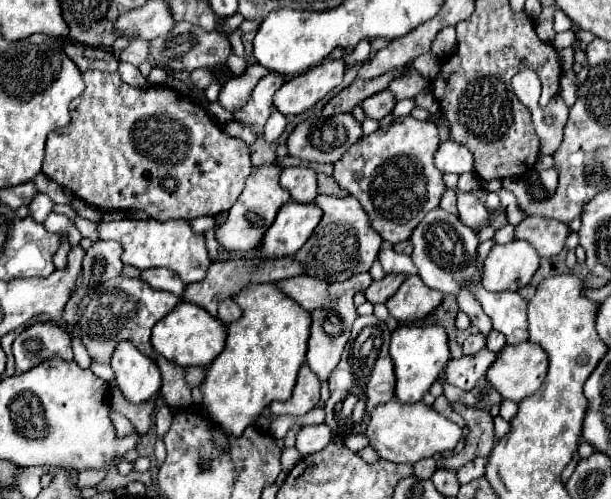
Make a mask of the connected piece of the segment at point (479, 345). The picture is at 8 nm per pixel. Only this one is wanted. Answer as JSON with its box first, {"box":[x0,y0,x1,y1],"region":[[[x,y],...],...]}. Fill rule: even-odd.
{"box":[461,333,485,355],"region":[[[473,333],[473,335],[469,335],[465,339],[465,343],[461,347],[463,347],[465,355],[473,355],[473,353],[477,353],[477,351],[481,351],[485,347],[485,339],[479,333]]]}

